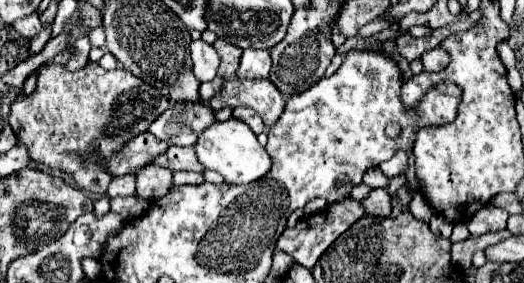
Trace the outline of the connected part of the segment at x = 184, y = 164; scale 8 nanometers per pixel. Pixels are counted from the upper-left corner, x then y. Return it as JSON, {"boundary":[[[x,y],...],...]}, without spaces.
{"boundary":[[[169,146],[167,152],[159,154],[153,162],[157,166],[169,168],[169,170],[197,170],[197,172],[203,170],[203,166],[197,162],[197,154],[195,154],[193,146],[189,146],[189,148]]]}

